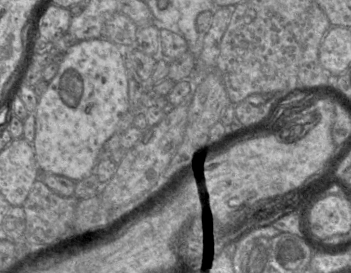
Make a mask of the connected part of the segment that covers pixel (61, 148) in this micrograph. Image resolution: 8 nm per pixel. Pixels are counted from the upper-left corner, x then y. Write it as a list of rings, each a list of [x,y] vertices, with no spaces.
[[[105,38],[82,40],[60,59],[59,69],[39,97],[35,110],[35,137],[32,146],[42,173],[64,176],[77,182],[93,173],[103,144],[116,133],[121,117],[129,109],[128,78],[123,50]]]

